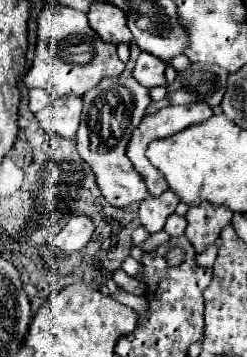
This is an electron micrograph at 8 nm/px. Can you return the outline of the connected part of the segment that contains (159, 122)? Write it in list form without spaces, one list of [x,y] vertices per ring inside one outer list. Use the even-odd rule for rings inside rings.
[[[189,103],[189,105],[183,105],[183,107],[181,107],[181,105],[169,105],[169,107],[161,109],[161,111],[157,111],[155,115],[145,115],[145,117],[143,117],[143,123],[141,123],[141,125],[133,131],[133,135],[131,135],[131,141],[129,141],[129,145],[127,145],[127,157],[131,159],[135,171],[137,171],[139,175],[143,175],[143,179],[145,179],[145,183],[147,183],[151,195],[157,197],[157,195],[161,195],[163,191],[167,191],[167,181],[163,179],[163,175],[161,175],[155,167],[151,167],[151,161],[149,161],[147,155],[145,155],[147,145],[149,145],[153,139],[171,137],[171,135],[175,135],[175,133],[187,129],[189,125],[203,123],[203,121],[207,121],[211,115],[213,115],[213,111],[211,111],[211,107],[207,107],[207,103]]]

